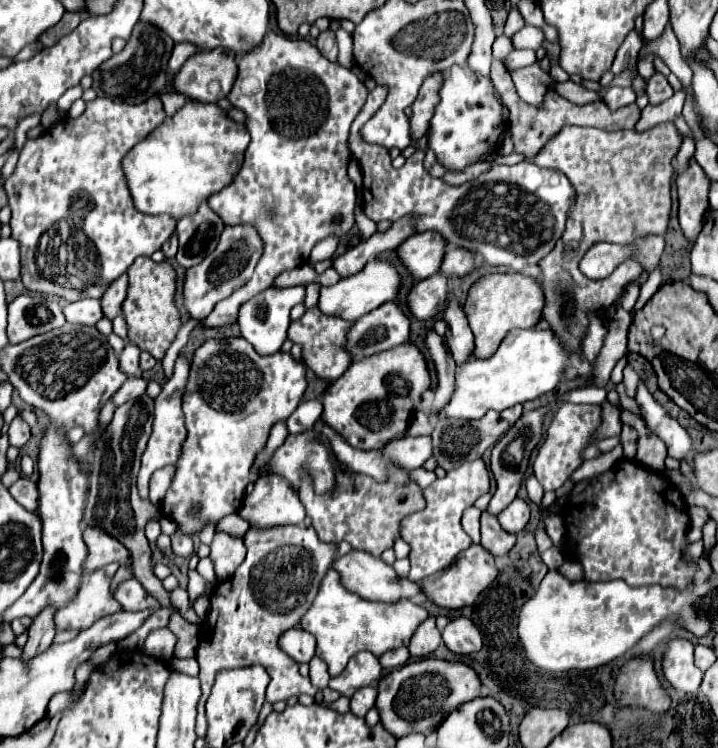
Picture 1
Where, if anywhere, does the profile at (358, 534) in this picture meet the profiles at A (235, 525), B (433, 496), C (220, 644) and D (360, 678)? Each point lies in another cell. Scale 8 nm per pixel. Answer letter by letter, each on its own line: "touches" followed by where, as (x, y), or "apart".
A: apart
B: touches (412, 513)
C: touches (319, 536)
D: apart

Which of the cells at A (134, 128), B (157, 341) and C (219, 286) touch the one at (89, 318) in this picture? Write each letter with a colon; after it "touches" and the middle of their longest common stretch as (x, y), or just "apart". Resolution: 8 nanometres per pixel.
A: touches (88, 297)
B: apart
C: apart

